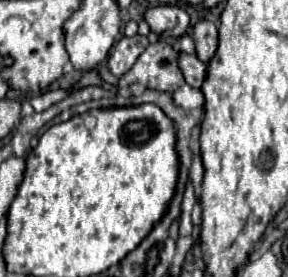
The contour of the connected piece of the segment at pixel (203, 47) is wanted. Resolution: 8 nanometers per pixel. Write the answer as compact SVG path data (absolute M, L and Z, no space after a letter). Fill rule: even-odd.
M200 21L194 31L192 39L196 45L196 55L200 61L210 63L210 59L216 55L218 49L218 29L212 21Z

